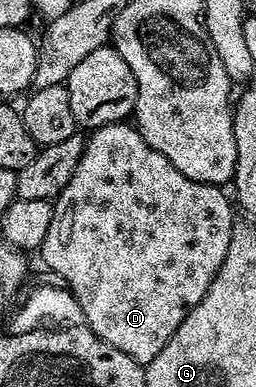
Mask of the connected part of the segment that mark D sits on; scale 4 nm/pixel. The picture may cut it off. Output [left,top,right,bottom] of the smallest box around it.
[39,123,235,366]

